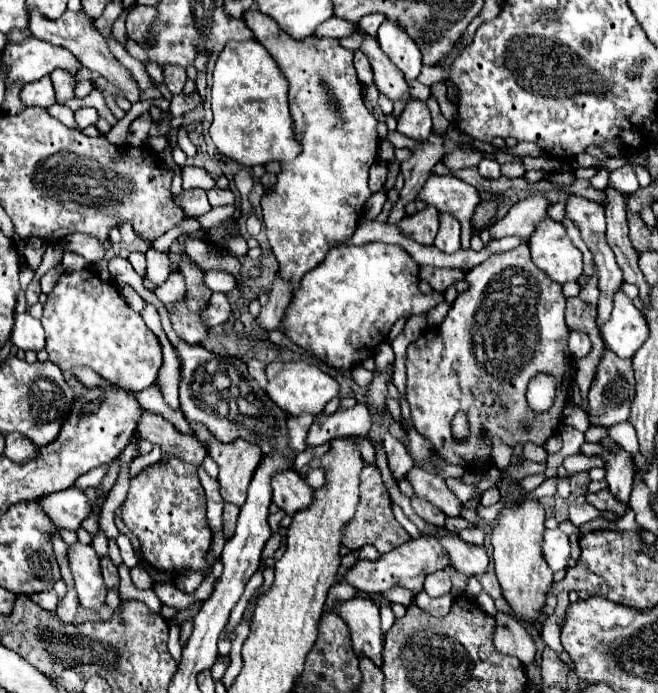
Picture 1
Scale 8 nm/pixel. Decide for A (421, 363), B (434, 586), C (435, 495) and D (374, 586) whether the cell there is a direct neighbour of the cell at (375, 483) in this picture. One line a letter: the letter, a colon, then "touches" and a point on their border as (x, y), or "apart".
A: apart
B: apart
C: apart
D: touches (395, 547)

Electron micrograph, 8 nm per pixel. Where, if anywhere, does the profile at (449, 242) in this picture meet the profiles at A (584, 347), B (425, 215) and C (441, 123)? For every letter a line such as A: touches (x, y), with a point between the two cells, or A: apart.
A: apart
B: touches (438, 229)
C: apart

